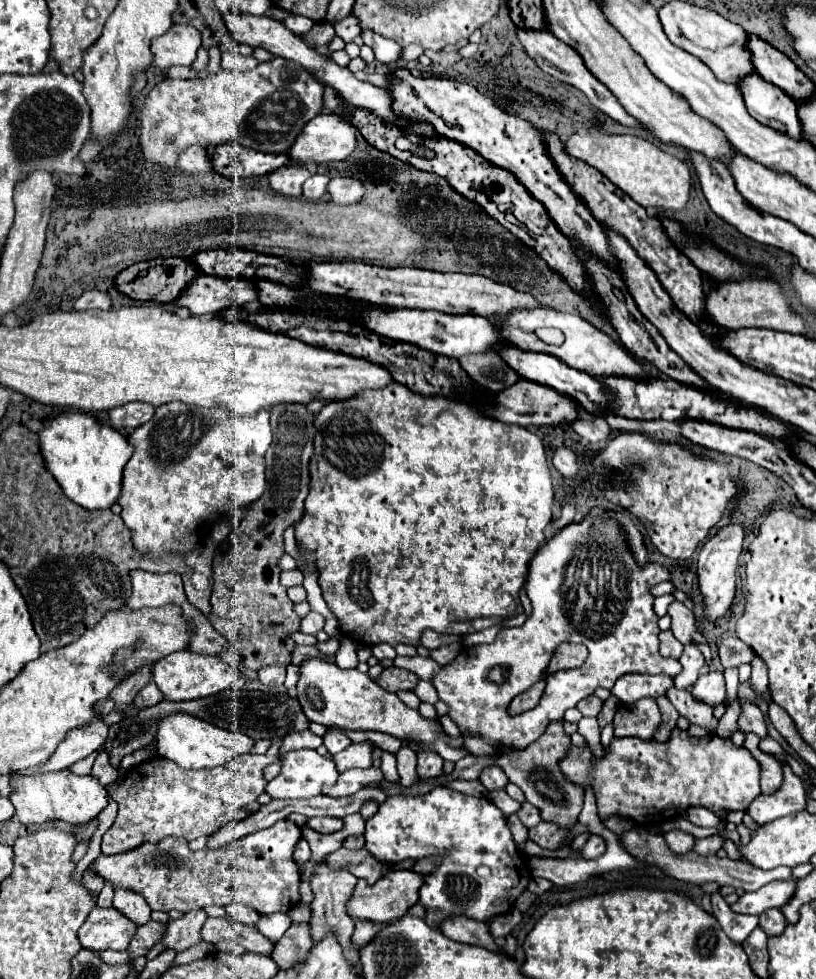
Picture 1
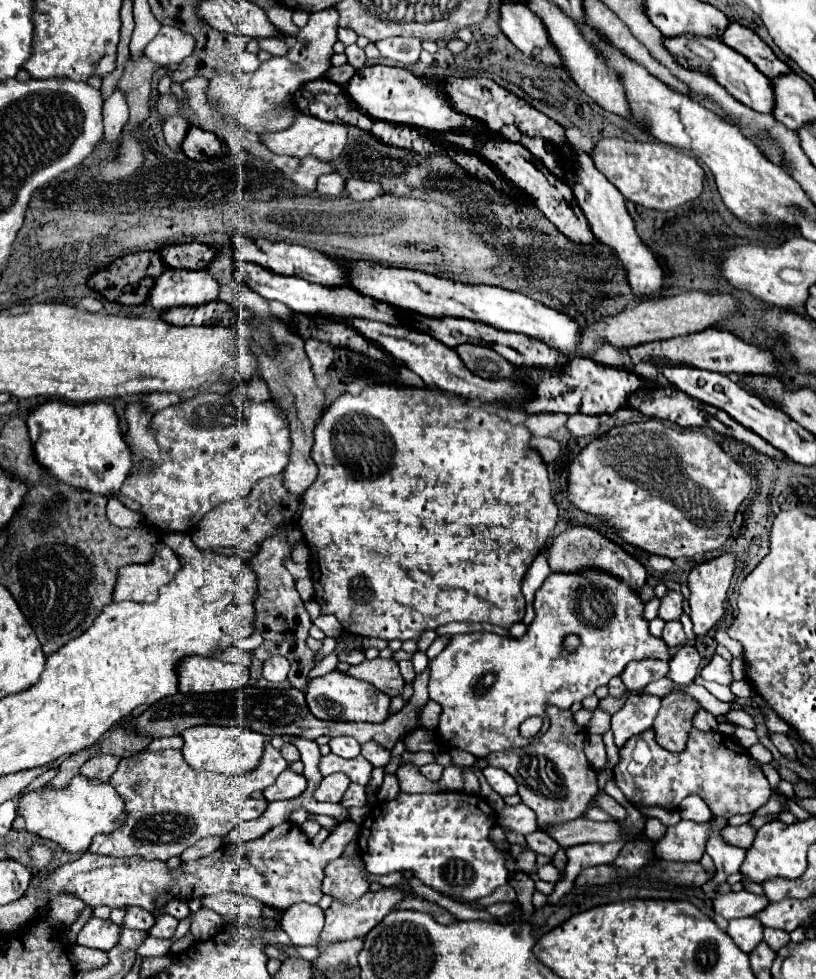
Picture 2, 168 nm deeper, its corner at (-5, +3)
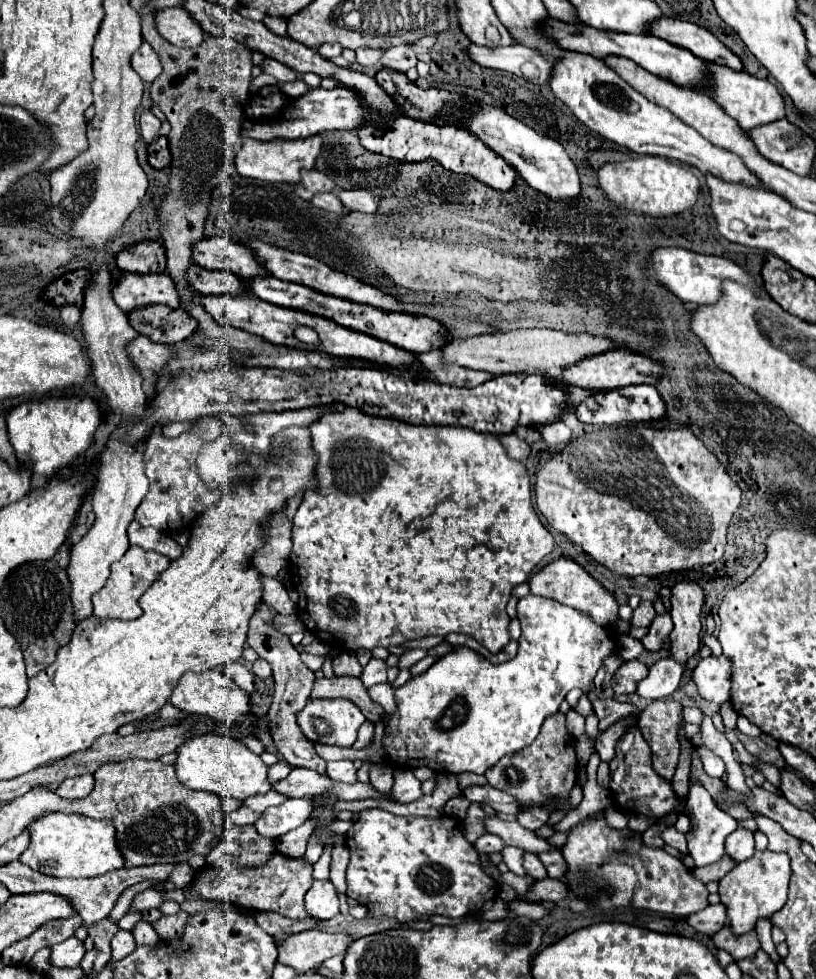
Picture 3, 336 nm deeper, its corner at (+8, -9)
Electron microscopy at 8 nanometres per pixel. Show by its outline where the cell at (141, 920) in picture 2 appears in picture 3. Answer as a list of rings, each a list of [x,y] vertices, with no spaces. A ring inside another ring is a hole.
[[[119,929],[119,931],[117,931],[117,935],[115,935],[115,937],[113,937],[113,941],[111,941],[113,959],[115,959],[115,961],[119,961],[119,959],[127,957],[135,947],[137,947],[137,945],[135,945],[135,939],[131,937],[131,931],[123,931],[123,929]]]

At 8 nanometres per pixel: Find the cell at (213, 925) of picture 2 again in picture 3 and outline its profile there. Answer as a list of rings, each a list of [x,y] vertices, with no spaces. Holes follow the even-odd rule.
[[[179,911],[177,915],[161,915],[159,921],[153,921],[151,925],[155,927],[155,931],[159,933],[159,937],[163,941],[167,939],[173,939],[173,937],[179,937],[183,933],[183,927],[185,927],[185,921],[187,921],[187,913],[185,911]]]

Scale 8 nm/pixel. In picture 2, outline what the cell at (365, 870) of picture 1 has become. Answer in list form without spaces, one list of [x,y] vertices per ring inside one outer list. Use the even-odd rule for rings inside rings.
[[[342,855],[336,861],[330,861],[324,869],[326,877],[322,883],[322,891],[332,895],[338,901],[356,901],[360,899],[368,889],[370,881],[366,879],[364,867],[356,865],[358,855]]]

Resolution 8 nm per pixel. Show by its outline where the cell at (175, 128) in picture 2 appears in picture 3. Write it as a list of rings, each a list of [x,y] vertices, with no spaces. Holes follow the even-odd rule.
[[[145,109],[141,115],[139,115],[139,129],[141,129],[141,135],[145,139],[145,143],[151,143],[153,139],[157,139],[159,135],[159,127],[161,127],[161,121],[151,113],[151,109]]]

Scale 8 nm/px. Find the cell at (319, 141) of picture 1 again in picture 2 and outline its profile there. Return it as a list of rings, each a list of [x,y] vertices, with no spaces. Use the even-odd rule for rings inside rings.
[[[300,115],[288,129],[278,133],[266,133],[260,139],[276,155],[292,155],[292,157],[314,155],[320,161],[334,161],[336,157],[342,155],[348,143],[348,129],[346,125],[340,125],[340,123],[326,123],[326,121],[320,121],[318,117]]]

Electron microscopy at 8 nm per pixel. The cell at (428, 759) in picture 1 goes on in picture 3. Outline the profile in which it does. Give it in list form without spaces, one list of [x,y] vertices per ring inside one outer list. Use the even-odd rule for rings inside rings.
[[[397,769],[395,771],[395,783],[391,789],[391,801],[397,803],[411,803],[423,797],[421,781],[411,773],[411,769]]]

